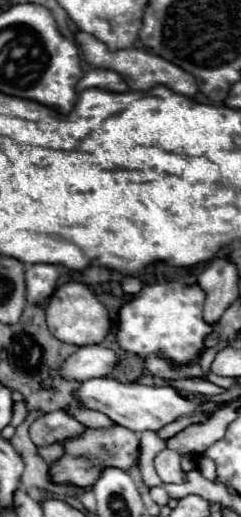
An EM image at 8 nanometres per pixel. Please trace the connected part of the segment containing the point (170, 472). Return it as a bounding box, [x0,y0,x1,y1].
[155,449,185,483]

